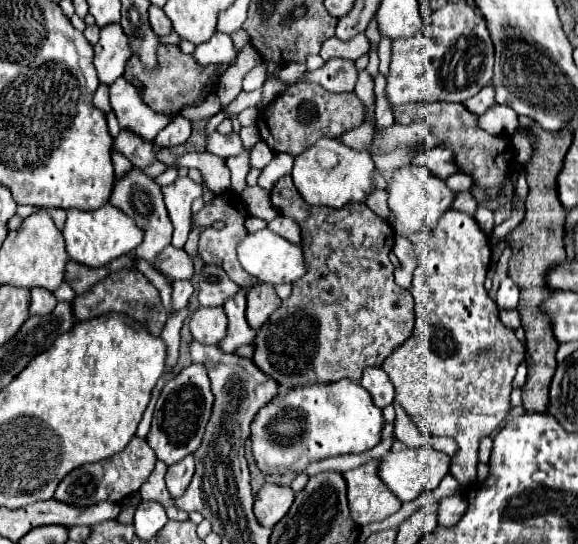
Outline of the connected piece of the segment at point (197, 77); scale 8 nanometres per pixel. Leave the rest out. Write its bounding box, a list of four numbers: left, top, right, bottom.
[123,45,215,113]

